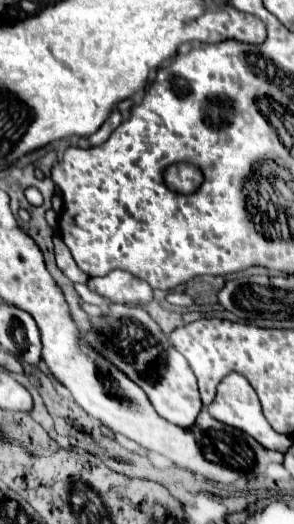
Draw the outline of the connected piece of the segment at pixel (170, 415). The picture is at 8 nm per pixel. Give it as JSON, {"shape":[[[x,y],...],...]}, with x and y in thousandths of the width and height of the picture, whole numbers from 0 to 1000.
{"shape":[[[367,580],[340,607],[320,607],[299,630],[279,634],[286,653],[299,653],[333,676],[347,676],[374,695],[415,706],[456,733],[469,733],[517,767],[524,782],[571,805],[646,817],[680,786],[680,752],[667,737],[667,718],[639,687],[578,656],[571,641],[537,626],[510,599],[476,584]]]}

